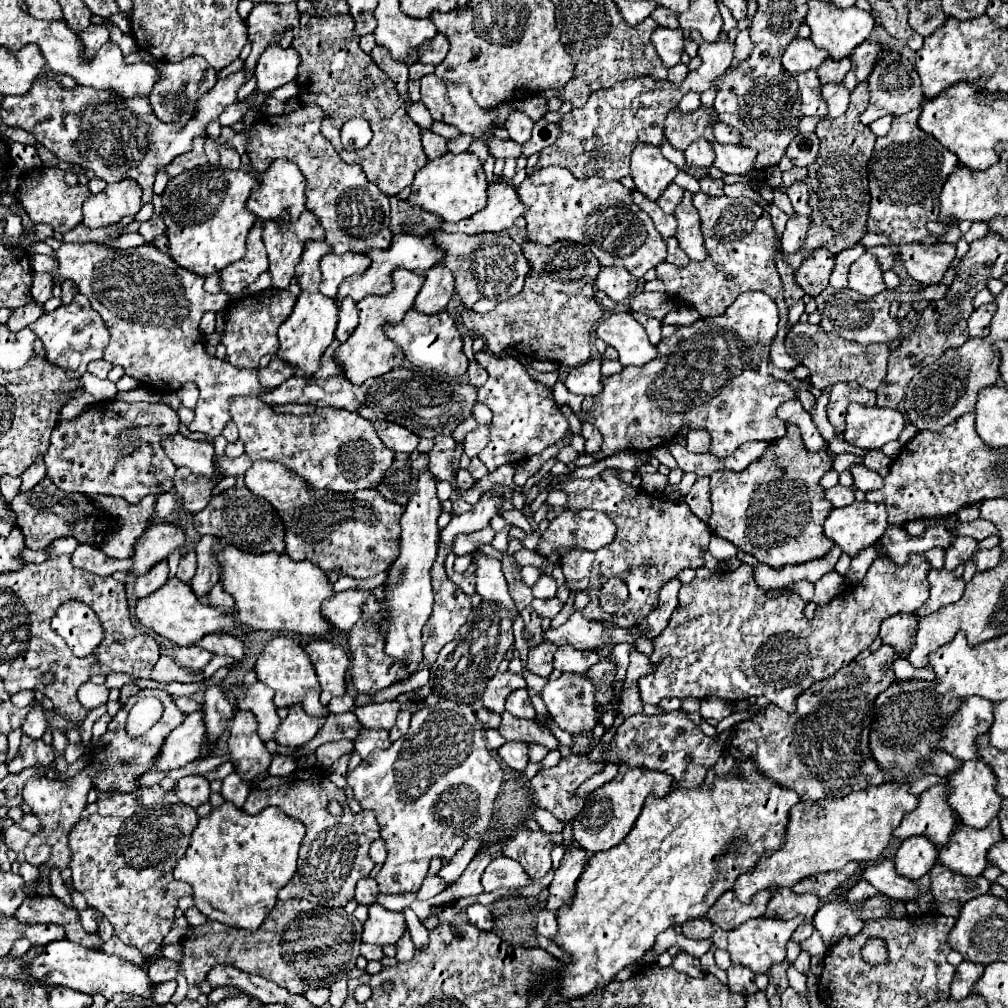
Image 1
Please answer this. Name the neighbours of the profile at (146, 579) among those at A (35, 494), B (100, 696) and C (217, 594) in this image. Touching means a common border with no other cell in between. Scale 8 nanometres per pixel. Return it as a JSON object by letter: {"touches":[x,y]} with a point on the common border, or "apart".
{"A":"apart","B":"apart","C":"apart"}

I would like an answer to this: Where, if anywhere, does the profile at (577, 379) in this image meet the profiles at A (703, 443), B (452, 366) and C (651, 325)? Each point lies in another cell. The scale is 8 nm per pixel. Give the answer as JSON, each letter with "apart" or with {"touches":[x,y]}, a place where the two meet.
{"A":"apart","B":"apart","C":"apart"}

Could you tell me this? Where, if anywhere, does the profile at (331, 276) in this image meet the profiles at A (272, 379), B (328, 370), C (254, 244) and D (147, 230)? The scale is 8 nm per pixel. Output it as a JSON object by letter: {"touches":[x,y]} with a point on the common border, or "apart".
{"A":"apart","B":"apart","C":"apart","D":"apart"}

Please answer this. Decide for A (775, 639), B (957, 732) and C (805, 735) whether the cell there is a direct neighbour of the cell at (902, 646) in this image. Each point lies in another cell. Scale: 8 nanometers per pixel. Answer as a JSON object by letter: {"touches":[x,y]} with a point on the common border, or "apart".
{"A":{"touches":[889,616]},"B":"apart","C":{"touches":[891,647]}}

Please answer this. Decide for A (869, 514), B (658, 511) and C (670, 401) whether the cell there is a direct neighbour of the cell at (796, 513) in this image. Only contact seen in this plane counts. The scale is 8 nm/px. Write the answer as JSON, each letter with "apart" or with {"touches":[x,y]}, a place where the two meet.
{"A":{"touches":[823,530]},"B":{"touches":[709,529]},"C":{"touches":[781,437]}}

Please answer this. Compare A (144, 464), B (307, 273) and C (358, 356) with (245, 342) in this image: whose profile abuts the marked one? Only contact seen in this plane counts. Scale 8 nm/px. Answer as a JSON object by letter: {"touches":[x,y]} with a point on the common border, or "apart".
{"A":"apart","B":{"touches":[282,323]},"C":"apart"}

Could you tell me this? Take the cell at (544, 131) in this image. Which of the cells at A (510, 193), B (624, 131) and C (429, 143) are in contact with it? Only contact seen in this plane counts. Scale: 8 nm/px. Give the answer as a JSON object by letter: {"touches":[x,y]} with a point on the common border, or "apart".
{"A":"apart","B":{"touches":[555,140]},"C":"apart"}

